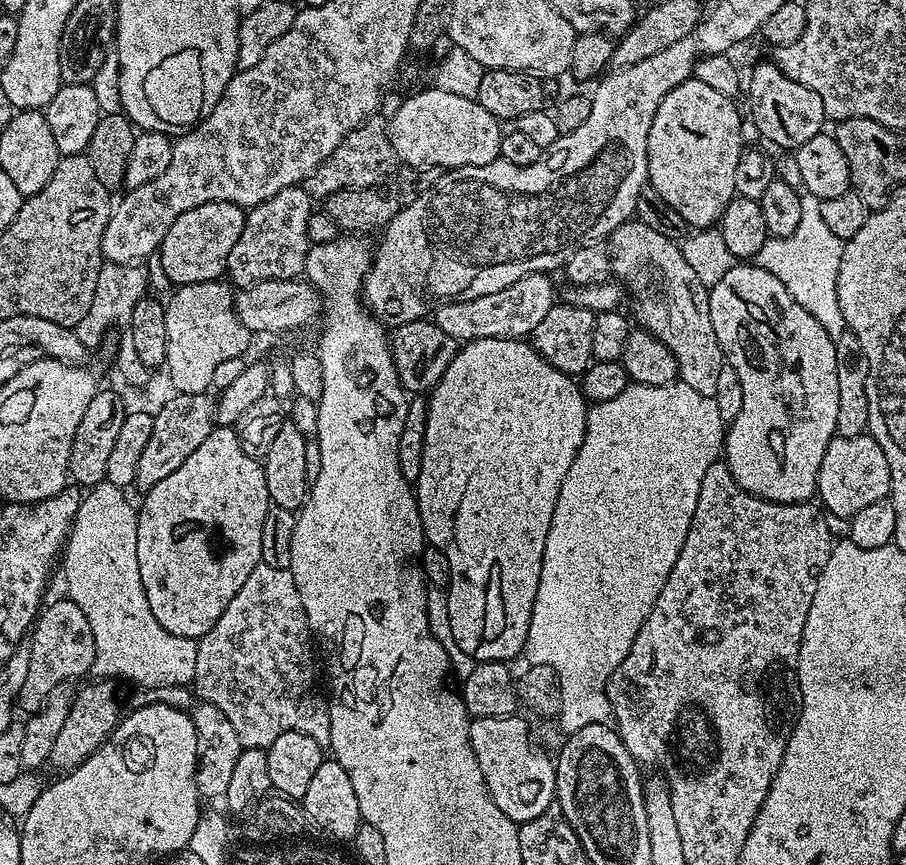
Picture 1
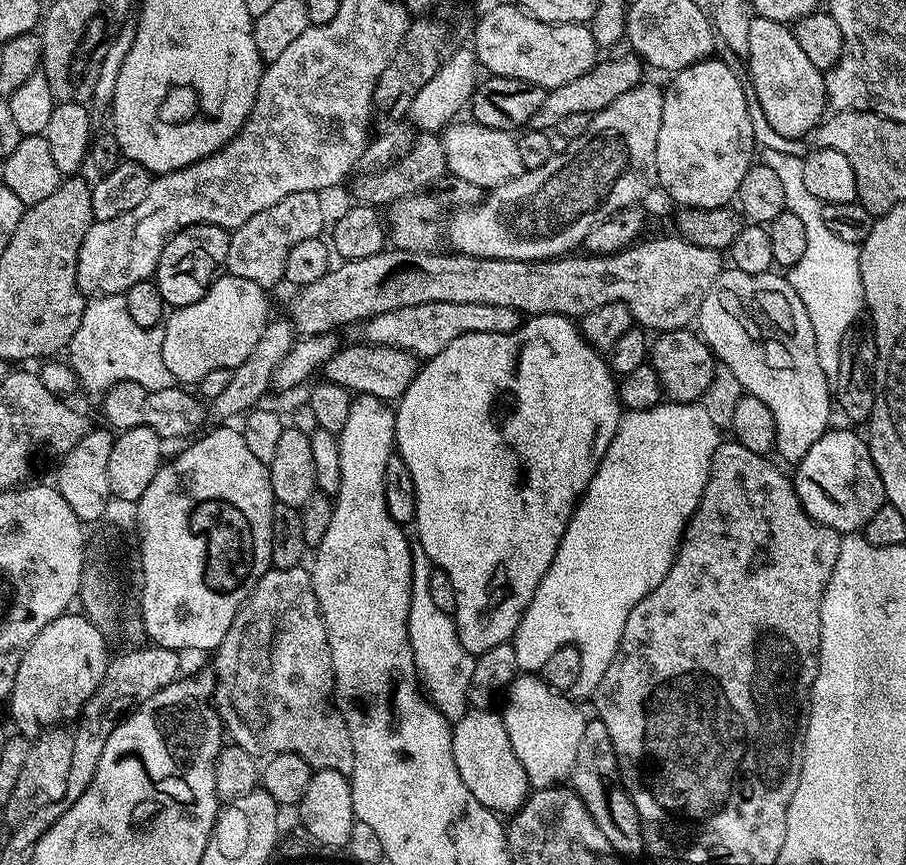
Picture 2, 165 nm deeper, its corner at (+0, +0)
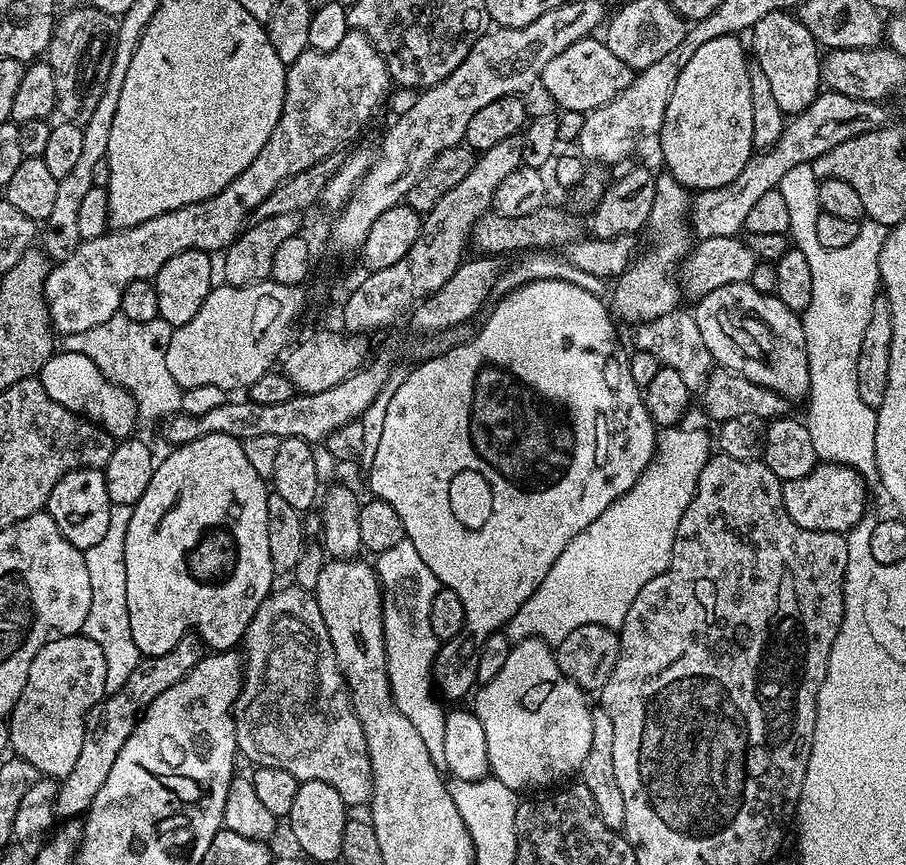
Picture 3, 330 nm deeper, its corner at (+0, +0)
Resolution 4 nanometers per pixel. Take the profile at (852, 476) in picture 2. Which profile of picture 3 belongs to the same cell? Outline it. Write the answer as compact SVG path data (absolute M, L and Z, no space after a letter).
M817 463L816 469L806 474L806 478L783 481L783 486L786 514L790 514L792 521L806 530L847 534L866 515L864 508L866 481L845 464Z

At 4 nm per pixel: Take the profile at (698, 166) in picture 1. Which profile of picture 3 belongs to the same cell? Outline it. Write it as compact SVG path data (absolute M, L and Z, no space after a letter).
M739 35L710 38L703 46L694 50L690 62L682 66L682 74L678 74L678 82L674 86L674 94L670 94L670 102L666 106L666 118L658 133L660 152L664 155L663 167L682 187L705 192L718 186L726 186L742 174L742 166L754 155L752 146L751 111L750 111L750 63L749 53Z

